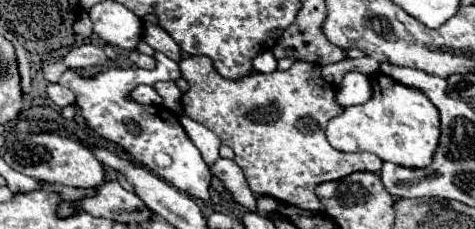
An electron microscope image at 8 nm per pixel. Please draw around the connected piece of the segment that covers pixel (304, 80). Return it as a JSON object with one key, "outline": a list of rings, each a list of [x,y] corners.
{"outline":[[[187,56],[179,62],[179,66],[183,78],[189,82],[189,90],[181,98],[183,114],[215,132],[219,140],[235,152],[235,162],[241,166],[253,194],[257,196],[267,194],[291,206],[321,212],[323,204],[319,204],[319,198],[315,196],[315,188],[319,184],[345,178],[353,172],[381,170],[383,160],[379,156],[367,152],[357,154],[339,152],[327,142],[325,138],[327,122],[333,116],[339,116],[343,108],[333,100],[335,88],[333,84],[323,80],[319,64],[295,62],[289,70],[277,70],[271,74],[253,72],[251,76],[245,76],[241,80],[225,80],[223,76],[219,76],[217,70],[213,68],[213,62],[207,56]]]}

